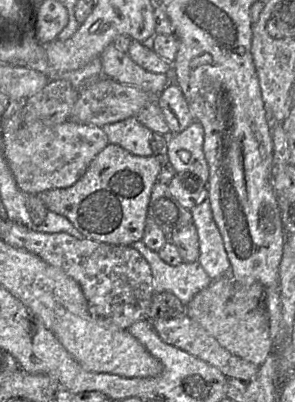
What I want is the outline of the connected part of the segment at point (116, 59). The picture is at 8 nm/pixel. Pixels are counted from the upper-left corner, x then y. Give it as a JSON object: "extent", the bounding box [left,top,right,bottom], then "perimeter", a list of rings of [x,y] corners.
{"extent":[99,45,169,94],"perimeter":[[[108,45],[99,57],[103,75],[151,94],[159,94],[169,83],[169,74],[153,73],[136,64],[128,53]]]}

